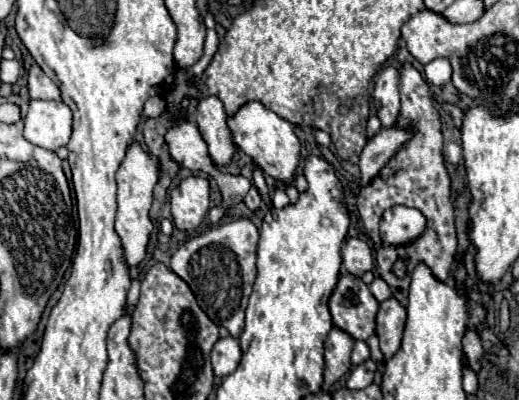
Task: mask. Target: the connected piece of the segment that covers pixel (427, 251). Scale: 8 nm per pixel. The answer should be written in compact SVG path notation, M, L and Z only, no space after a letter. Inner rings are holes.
M409 62L403 64L399 72L399 90L401 90L401 114L397 118L397 126L415 124L415 136L409 140L395 158L379 172L379 178L373 178L369 186L365 186L357 196L357 210L361 216L361 222L365 226L365 232L371 236L371 240L379 246L377 248L377 272L379 276L389 284L393 296L405 306L407 302L407 290L409 290L409 274L403 278L395 276L393 266L401 258L407 266L407 270L413 270L419 262L425 262L433 274L439 280L447 280L449 266L453 262L455 250L457 250L457 236L455 236L455 224L453 224L453 204L451 204L451 180L447 174L447 168L443 164L443 138L441 138L441 122L439 112L433 108L429 84L425 82L423 74ZM391 206L413 206L423 212L427 218L427 230L425 234L409 244L409 246L383 246L379 238L379 220L385 210Z

